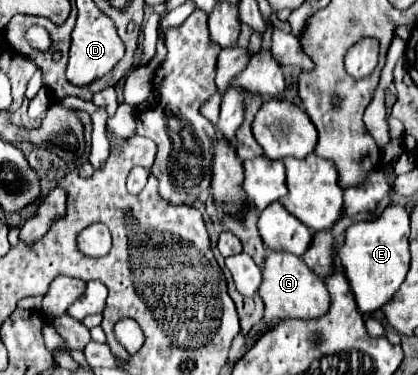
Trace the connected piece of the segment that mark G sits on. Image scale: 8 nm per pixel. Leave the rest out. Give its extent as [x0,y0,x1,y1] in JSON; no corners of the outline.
[259,252,331,322]

